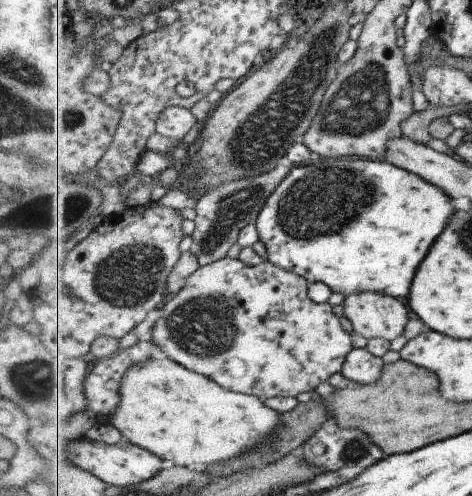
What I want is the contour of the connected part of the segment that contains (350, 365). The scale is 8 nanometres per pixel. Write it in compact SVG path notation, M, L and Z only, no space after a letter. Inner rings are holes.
M365 346L351 350L341 373L353 383L373 384L381 378L384 366L385 362L381 357L372 355Z

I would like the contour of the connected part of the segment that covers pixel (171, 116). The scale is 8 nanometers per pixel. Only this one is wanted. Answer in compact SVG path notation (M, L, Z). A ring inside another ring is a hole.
M180 106L169 107L160 114L156 132L167 138L180 141L193 130L193 126L197 123L199 121L195 120L190 109Z

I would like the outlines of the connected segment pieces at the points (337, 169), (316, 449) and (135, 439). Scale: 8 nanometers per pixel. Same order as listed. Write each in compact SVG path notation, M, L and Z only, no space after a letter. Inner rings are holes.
M316 159L307 165L295 166L264 204L255 224L260 240L268 248L267 259L304 276L310 283L322 282L332 292L345 297L369 291L408 298L421 260L447 228L455 210L449 199L441 187L380 159Z
M327 419L318 429L317 432L306 440L306 443L300 448L301 456L305 456L304 460L308 461L319 469L325 471L335 471L345 480L355 478L357 474L361 474L371 465L382 460L382 448L379 448L369 438L369 435L363 429L342 429L335 421Z
M163 354L149 357L131 367L123 375L120 394L120 405L109 423L121 431L125 440L159 455L168 465L196 468L242 457L281 424L280 414L265 406L258 396L223 388L217 381Z

